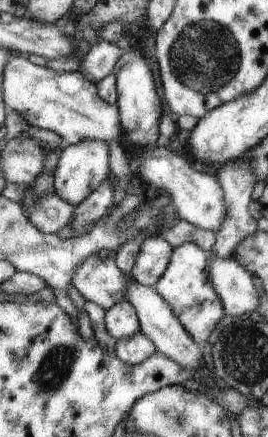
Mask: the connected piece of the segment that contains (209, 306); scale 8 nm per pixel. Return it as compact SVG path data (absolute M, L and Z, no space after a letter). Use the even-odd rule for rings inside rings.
M182 243L171 250L168 264L153 286L160 298L168 303L190 338L199 346L208 345L208 334L216 320L222 316L223 304L212 286L208 265L207 252L194 243Z

